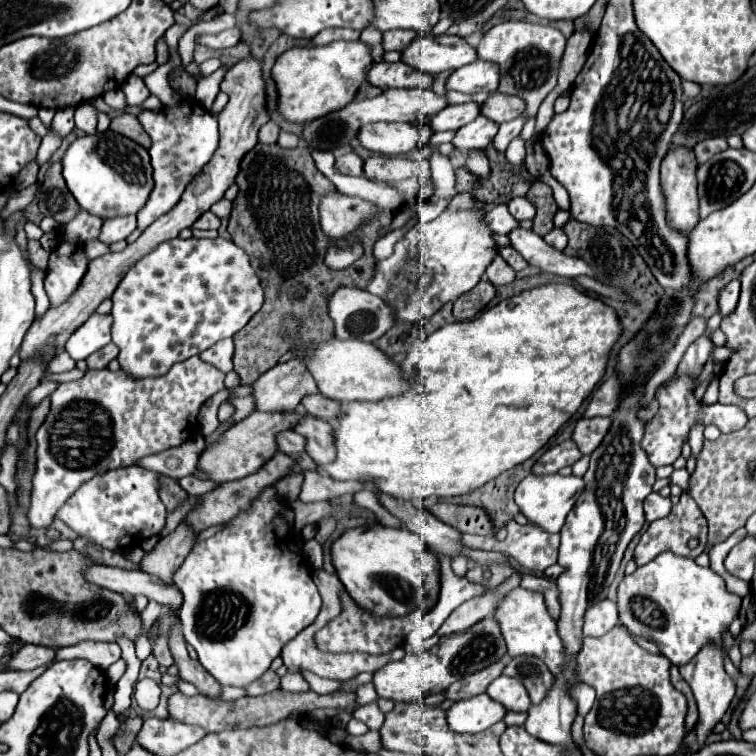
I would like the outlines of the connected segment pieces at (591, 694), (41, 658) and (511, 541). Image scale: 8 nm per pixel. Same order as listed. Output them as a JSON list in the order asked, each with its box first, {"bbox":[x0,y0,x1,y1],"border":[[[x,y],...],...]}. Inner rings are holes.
[{"bbox":[571,686,595,716],"border":[[[579,686],[577,692],[573,692],[571,696],[575,698],[575,702],[577,702],[577,712],[579,712],[581,716],[585,716],[585,714],[591,710],[593,702],[595,702],[595,690],[593,690],[591,686]]]},{"bbox":[9,644,59,670],"border":[[[25,644],[15,656],[11,656],[9,670],[35,670],[39,666],[51,664],[57,656],[59,648],[41,646],[41,644]]]},{"bbox":[503,520,559,572],"border":[[[515,520],[507,522],[507,538],[503,550],[513,556],[527,572],[543,572],[557,562],[559,534],[549,534],[531,524],[521,526]]]}]

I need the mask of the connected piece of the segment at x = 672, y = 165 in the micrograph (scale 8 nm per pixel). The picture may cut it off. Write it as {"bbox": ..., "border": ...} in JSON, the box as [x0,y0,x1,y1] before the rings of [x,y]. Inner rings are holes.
{"bbox":[661,152,699,232],"border":[[[667,152],[661,164],[661,188],[665,220],[677,232],[691,232],[699,222],[699,196],[695,192],[695,156],[691,152]]]}

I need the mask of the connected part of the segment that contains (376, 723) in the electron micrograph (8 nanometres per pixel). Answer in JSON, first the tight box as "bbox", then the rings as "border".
{"bbox":[353,702,385,730],"border":[[[371,702],[371,704],[359,706],[353,712],[353,718],[365,722],[369,726],[369,730],[380,730],[381,726],[383,726],[383,720],[385,720],[385,714],[379,710],[377,702]]]}

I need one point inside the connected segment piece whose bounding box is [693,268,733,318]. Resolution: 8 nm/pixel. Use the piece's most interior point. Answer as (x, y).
(707, 303)

